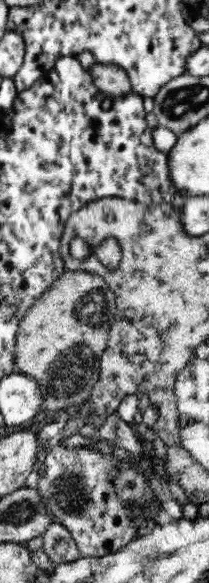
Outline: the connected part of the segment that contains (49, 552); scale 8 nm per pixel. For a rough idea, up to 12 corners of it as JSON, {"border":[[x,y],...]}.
{"border":[[54,521],[43,533],[44,553],[55,563],[80,559],[66,526]]}

